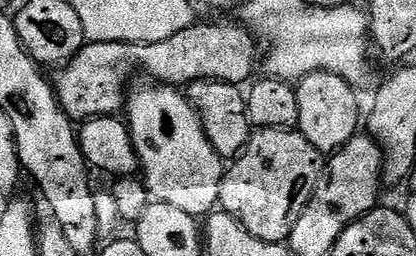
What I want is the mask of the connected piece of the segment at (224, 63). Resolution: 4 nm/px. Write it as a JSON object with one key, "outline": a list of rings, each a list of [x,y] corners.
{"outline":[[[200,20],[190,28],[182,28],[182,32],[170,36],[170,40],[157,42],[88,42],[66,65],[59,67],[55,71],[56,78],[51,79],[58,104],[76,124],[83,124],[90,118],[119,115],[125,109],[126,95],[130,90],[128,74],[134,73],[136,69],[140,69],[148,77],[145,79],[153,83],[177,88],[187,88],[193,82],[225,82],[231,86],[243,87],[253,81],[257,73],[255,70],[258,70],[258,39],[247,26],[233,22]]]}

